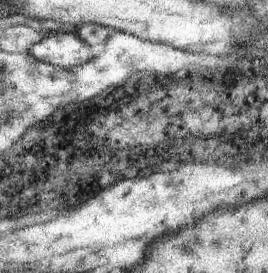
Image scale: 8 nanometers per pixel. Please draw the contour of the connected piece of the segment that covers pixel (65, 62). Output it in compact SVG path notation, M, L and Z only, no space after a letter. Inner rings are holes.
M58 32L44 38L31 48L31 56L41 62L66 69L87 64L94 58L91 47L87 42L83 42L77 33L74 34Z

